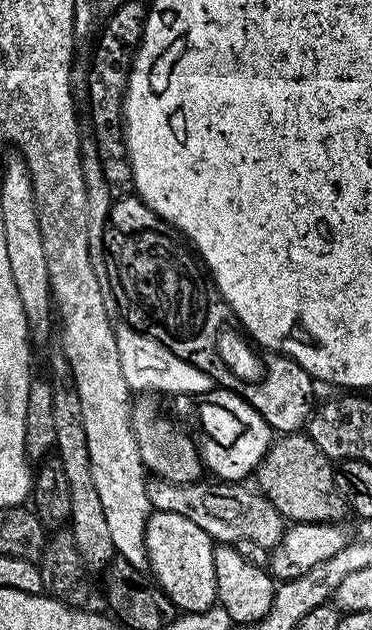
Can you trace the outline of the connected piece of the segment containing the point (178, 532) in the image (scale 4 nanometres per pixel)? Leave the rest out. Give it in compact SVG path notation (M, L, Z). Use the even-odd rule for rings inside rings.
M152 512L147 523L145 548L154 580L178 610L205 612L216 604L217 586L214 571L215 541L187 517L179 513Z

